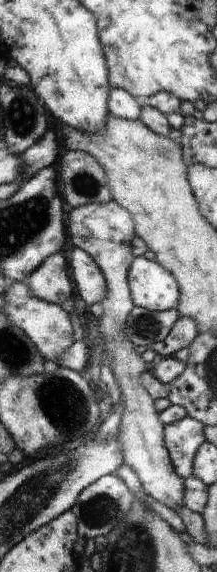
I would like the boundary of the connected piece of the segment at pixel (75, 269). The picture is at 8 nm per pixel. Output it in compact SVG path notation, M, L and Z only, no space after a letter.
M71 247L67 250L69 275L77 285L77 291L89 307L105 297L107 284L100 267L82 249Z

